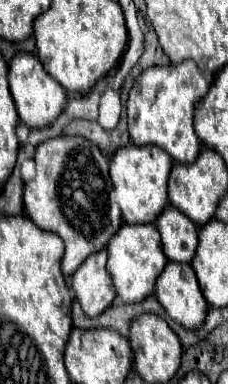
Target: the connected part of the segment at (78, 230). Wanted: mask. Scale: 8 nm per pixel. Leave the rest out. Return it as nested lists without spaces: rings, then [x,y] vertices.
[[[55,137],[43,141],[35,151],[35,177],[25,183],[25,213],[45,231],[57,233],[65,243],[61,271],[65,279],[93,253],[105,249],[121,221],[121,209],[111,201],[111,177],[105,153],[83,137]]]

